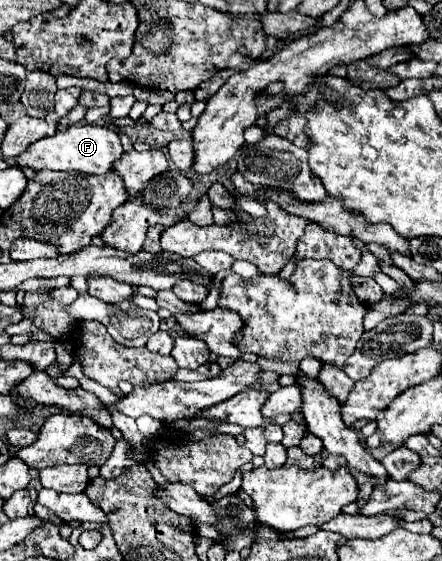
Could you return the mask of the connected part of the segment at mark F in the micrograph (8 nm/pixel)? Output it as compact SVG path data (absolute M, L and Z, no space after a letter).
M75 124L59 128L53 136L41 138L31 144L19 158L17 166L29 166L33 170L75 170L83 174L105 174L111 170L113 162L123 154L117 132L99 124Z

